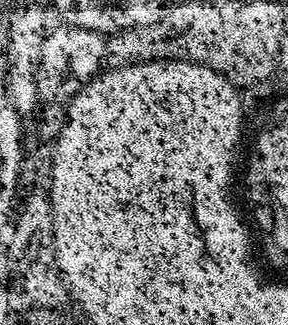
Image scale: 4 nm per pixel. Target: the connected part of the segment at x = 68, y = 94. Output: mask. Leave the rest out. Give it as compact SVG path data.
M67 24L57 25L46 34L45 43L42 44L41 62L37 68L39 101L44 104L71 102L78 91L84 89L97 74L101 73L107 53L108 43L105 35L99 31Z

